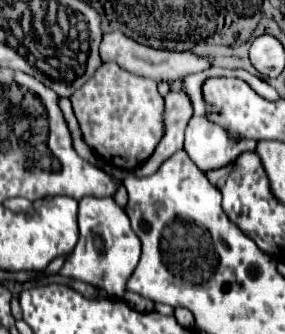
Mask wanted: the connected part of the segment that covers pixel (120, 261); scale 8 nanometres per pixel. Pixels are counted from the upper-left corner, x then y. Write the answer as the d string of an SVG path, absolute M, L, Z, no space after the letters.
M83 197L79 201L79 231L79 241L59 273L107 291L109 299L123 301L123 289L141 256L141 242L129 227L129 217L113 197Z

